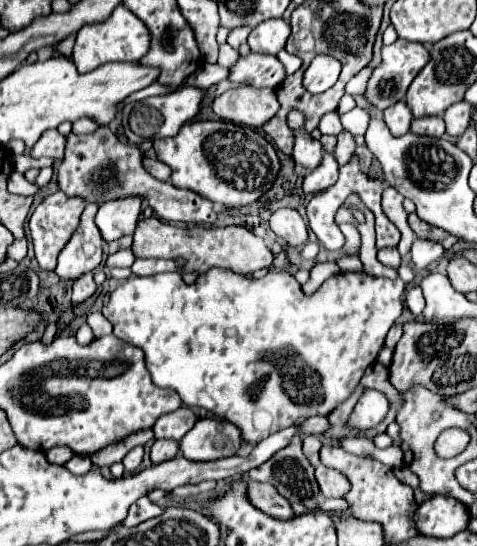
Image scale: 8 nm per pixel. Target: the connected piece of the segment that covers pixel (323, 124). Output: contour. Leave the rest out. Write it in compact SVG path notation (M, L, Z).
M328 112L326 116L322 116L322 120L318 124L318 130L322 134L338 136L342 132L342 124L340 124L340 118L338 118L338 112Z

